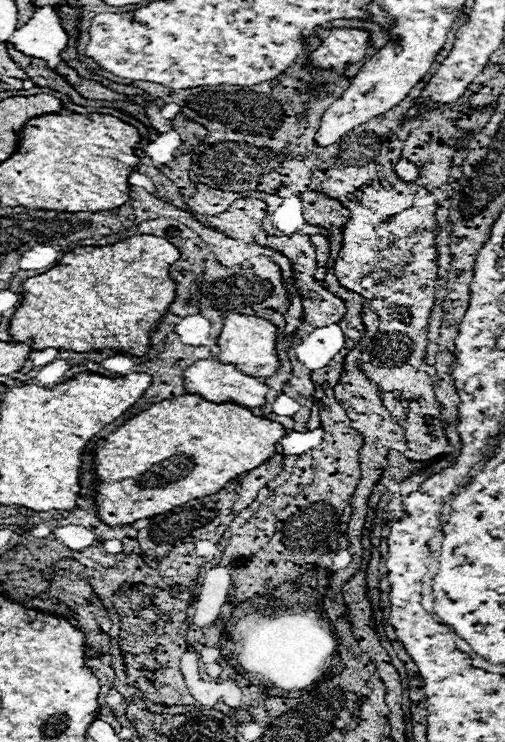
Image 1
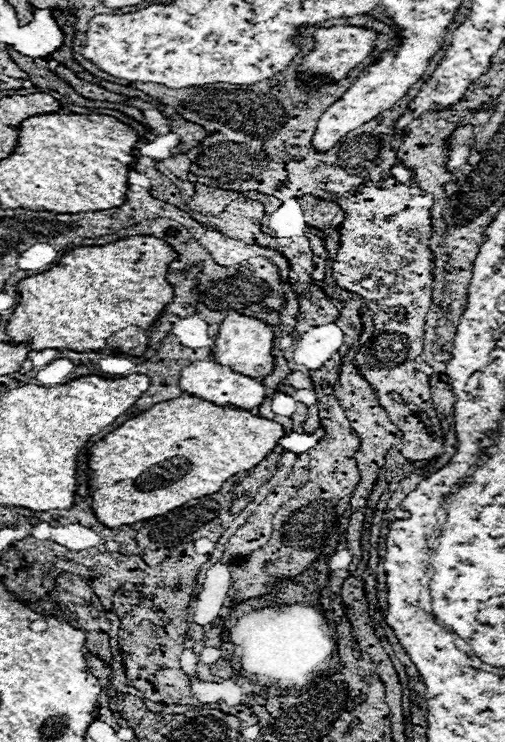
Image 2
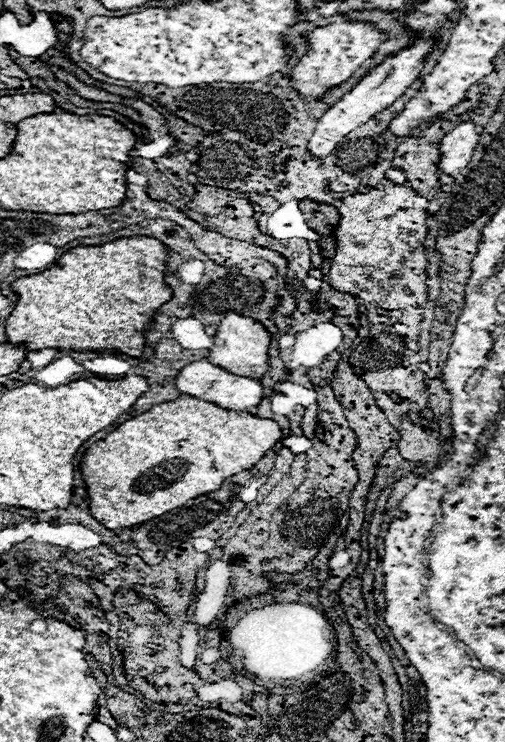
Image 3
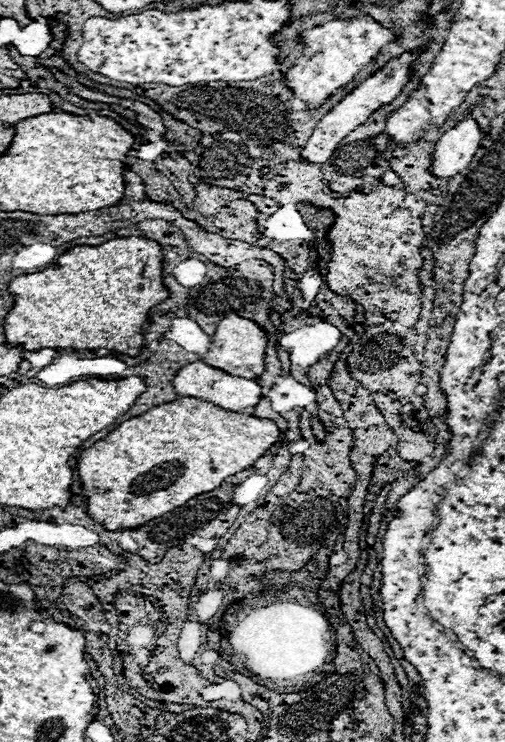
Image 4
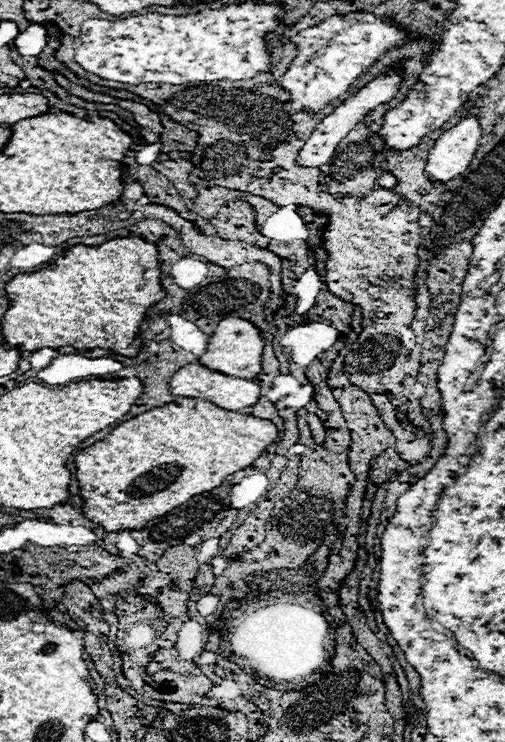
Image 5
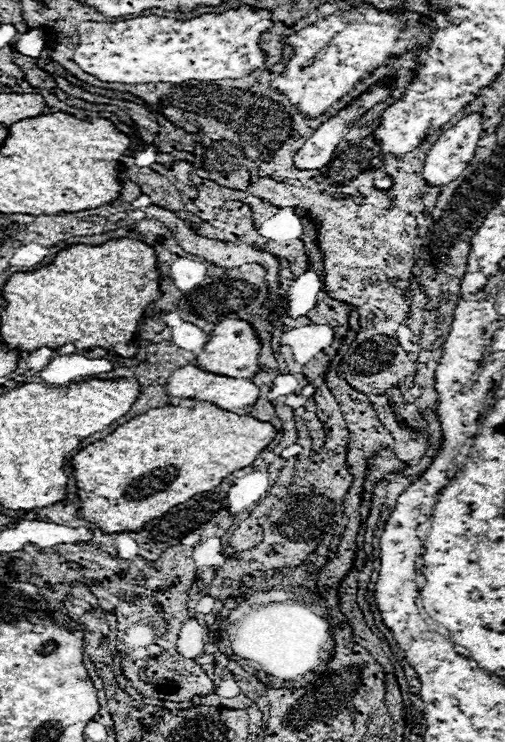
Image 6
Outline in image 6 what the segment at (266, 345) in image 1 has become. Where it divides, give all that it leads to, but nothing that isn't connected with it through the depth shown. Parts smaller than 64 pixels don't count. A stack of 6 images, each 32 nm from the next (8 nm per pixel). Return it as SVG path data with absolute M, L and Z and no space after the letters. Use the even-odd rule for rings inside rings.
M224 318L216 324L216 328L210 332L210 340L204 346L204 352L196 356L196 362L200 368L216 374L224 374L230 378L254 378L260 370L258 356L260 356L260 340L256 336L256 330L246 322L238 318Z

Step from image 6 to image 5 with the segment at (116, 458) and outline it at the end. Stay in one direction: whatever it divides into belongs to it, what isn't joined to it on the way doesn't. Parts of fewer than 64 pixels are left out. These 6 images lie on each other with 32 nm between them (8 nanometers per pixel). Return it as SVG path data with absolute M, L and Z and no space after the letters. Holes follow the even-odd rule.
M180 398L178 402L170 402L170 404L164 404L164 406L158 406L158 408L152 408L124 424L120 424L118 428L114 428L104 440L98 440L96 444L84 448L76 458L74 458L74 464L76 464L76 478L78 478L78 484L80 484L80 496L84 498L84 516L88 516L92 522L96 522L98 526L102 526L106 532L120 532L120 530L138 530L142 528L146 522L150 522L152 518L158 518L158 516L164 516L166 512L170 512L172 508L188 502L192 496L196 494L202 494L202 492L210 492L214 488L218 488L226 476L238 472L238 470L244 470L248 466L252 466L252 462L270 446L274 444L278 438L278 428L270 422L270 420L262 420L262 418L254 418L254 416L248 416L248 414L236 414L236 412L230 412L230 410L222 410L218 406L214 406L212 402L206 402L206 400L200 400L200 398Z

